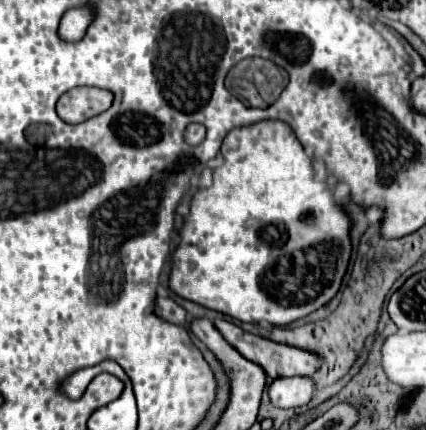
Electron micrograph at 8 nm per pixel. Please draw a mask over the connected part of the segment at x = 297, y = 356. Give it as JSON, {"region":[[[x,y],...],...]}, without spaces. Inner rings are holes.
{"region":[[[215,319],[213,325],[217,327],[217,331],[225,337],[225,341],[229,345],[233,345],[245,359],[261,365],[269,377],[273,379],[279,379],[279,377],[291,377],[291,375],[313,375],[315,371],[321,369],[321,363],[323,359],[317,355],[317,353],[311,353],[307,349],[297,349],[293,345],[283,345],[283,343],[275,343],[271,339],[263,339],[263,337],[257,337],[257,335],[251,335],[251,333],[245,333],[241,331],[241,327],[237,327],[235,323],[229,323],[225,319]]]}

